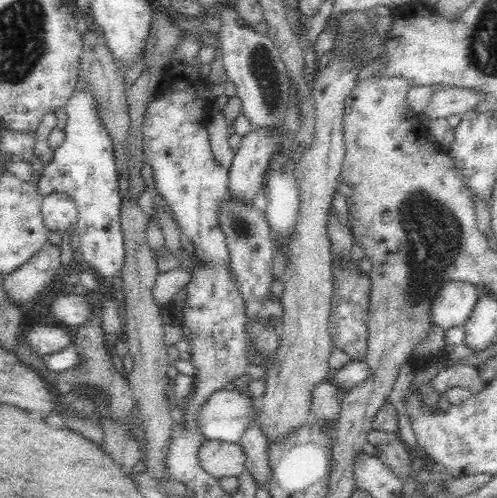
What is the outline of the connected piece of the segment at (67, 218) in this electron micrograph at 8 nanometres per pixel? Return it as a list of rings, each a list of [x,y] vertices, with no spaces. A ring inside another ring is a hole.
[[[46,194],[41,202],[41,215],[47,230],[58,230],[61,235],[68,228],[77,231],[78,207],[67,194]]]

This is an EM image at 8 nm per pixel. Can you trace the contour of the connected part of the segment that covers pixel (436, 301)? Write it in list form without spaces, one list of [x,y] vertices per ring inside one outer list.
[[[460,281],[444,284],[431,303],[431,320],[444,329],[464,327],[478,303],[479,287]]]

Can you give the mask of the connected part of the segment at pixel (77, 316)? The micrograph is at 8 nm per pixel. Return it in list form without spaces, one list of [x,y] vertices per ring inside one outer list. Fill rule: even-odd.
[[[62,294],[49,300],[49,315],[67,328],[82,327],[91,316],[91,303],[83,294]]]

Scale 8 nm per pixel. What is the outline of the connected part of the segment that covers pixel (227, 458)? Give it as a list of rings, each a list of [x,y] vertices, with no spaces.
[[[205,439],[200,446],[198,460],[202,468],[217,479],[239,477],[246,468],[244,449],[238,444]]]

